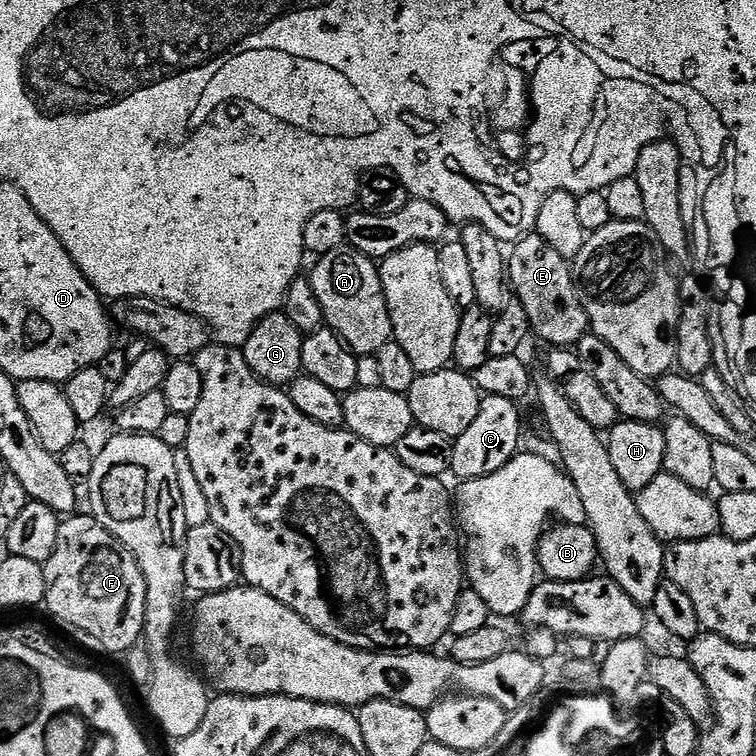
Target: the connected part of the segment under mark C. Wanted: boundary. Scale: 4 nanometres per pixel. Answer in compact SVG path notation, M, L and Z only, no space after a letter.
M484 396L478 406L478 418L466 429L466 434L455 437L452 446L451 475L463 482L474 478L486 478L506 462L510 462L521 451L520 445L520 408L517 401L497 396Z

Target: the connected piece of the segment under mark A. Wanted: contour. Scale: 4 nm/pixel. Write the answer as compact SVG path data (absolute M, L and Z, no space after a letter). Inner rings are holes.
M345 246L330 250L330 254L319 257L315 263L312 272L310 271L310 279L314 294L318 294L318 302L322 306L325 325L335 330L344 340L345 346L357 356L375 356L378 350L382 350L382 346L386 346L393 339L390 310L386 306L377 261L371 260L354 247Z

